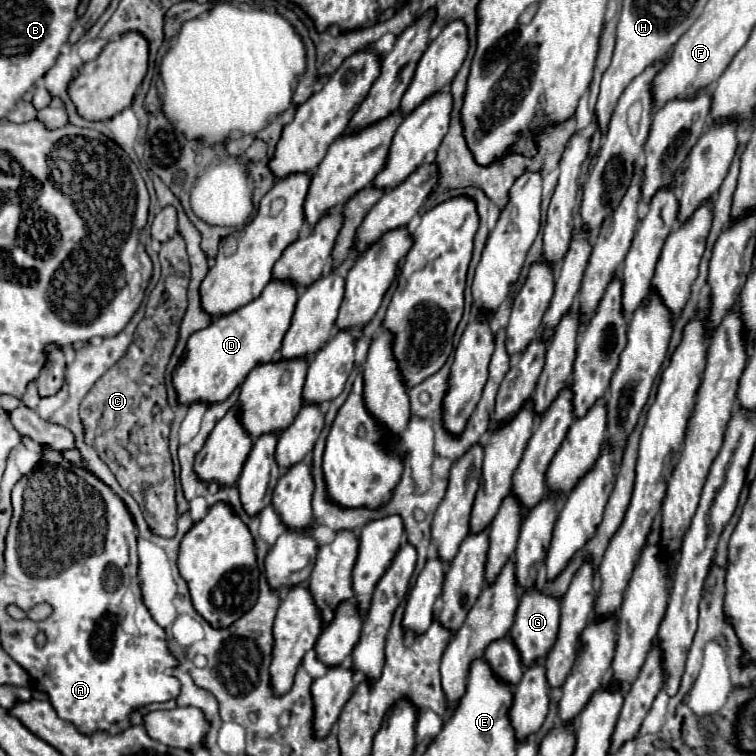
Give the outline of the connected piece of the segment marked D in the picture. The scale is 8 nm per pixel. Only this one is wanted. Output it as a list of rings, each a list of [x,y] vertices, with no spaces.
[[[272,280],[258,298],[246,306],[212,320],[204,330],[194,332],[188,338],[186,354],[180,366],[172,374],[172,382],[180,404],[220,404],[224,402],[258,364],[272,362],[282,346],[282,338],[288,332],[294,306],[296,306],[296,286],[290,282]]]

